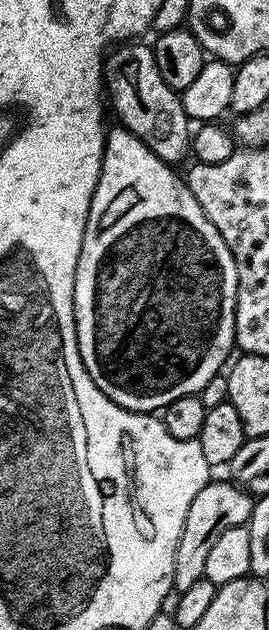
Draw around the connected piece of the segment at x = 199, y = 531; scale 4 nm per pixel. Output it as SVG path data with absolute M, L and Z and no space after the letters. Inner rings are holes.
M210 480L207 482L202 492L194 496L190 504L190 512L186 512L186 524L182 528L182 536L178 540L178 548L174 556L172 584L177 591L192 587L196 581L204 577L206 552L210 552L214 540L218 540L218 536L226 532L226 528L243 526L252 517L253 495L231 480L223 481Z

